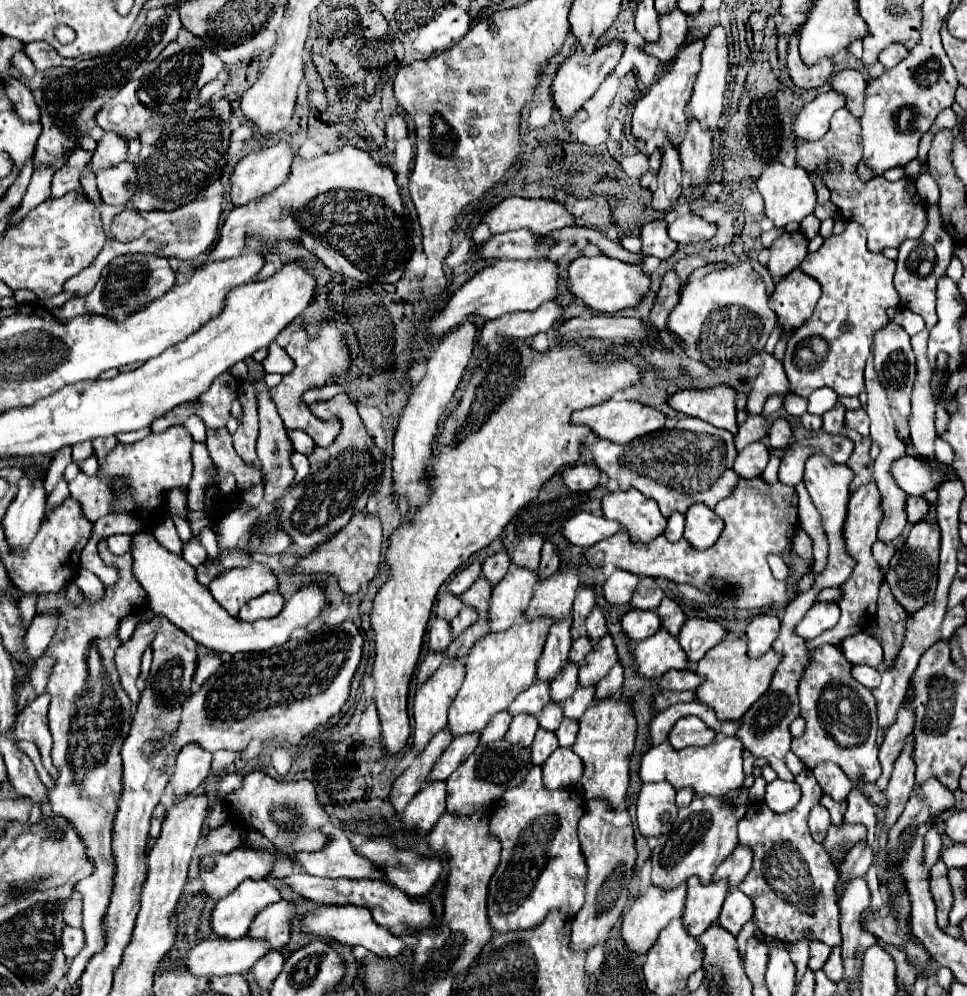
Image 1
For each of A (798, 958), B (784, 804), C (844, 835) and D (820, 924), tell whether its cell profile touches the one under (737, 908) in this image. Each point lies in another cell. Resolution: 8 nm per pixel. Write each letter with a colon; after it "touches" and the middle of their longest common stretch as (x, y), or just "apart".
A: apart
B: apart
C: apart
D: touches (748, 898)

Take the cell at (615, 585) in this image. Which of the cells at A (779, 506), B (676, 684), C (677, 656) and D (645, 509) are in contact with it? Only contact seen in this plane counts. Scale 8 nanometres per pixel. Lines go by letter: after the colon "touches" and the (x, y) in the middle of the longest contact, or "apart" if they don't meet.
A: touches (628, 571)
B: apart
C: apart
D: apart

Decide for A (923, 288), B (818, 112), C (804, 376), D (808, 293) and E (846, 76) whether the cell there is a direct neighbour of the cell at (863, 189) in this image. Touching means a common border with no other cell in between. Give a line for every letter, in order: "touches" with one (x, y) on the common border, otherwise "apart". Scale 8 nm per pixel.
A: touches (922, 233)
B: touches (825, 132)
C: touches (865, 236)
D: apart
E: touches (852, 113)

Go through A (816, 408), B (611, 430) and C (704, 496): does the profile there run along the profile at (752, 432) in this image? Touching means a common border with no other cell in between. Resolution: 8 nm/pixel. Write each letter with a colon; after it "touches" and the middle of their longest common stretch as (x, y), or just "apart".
A: apart
B: apart
C: touches (734, 444)

